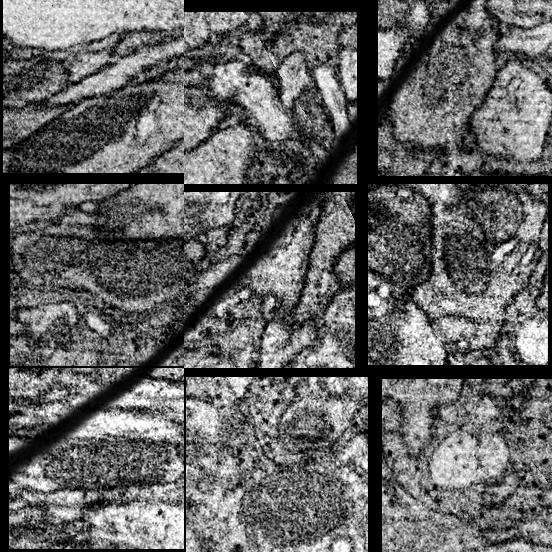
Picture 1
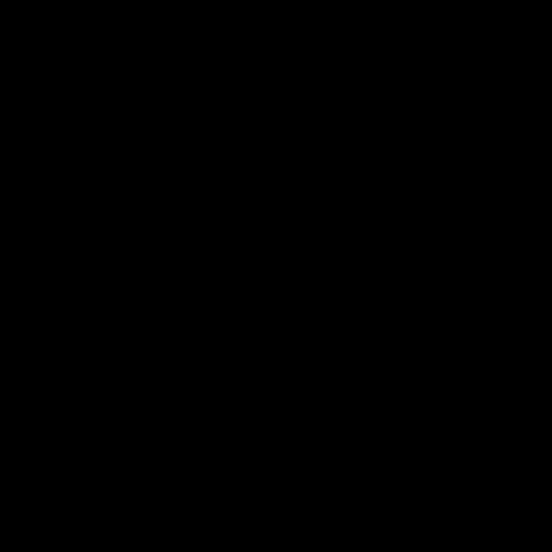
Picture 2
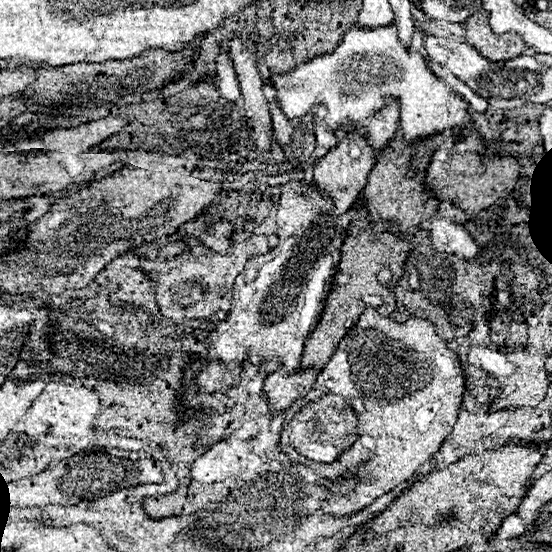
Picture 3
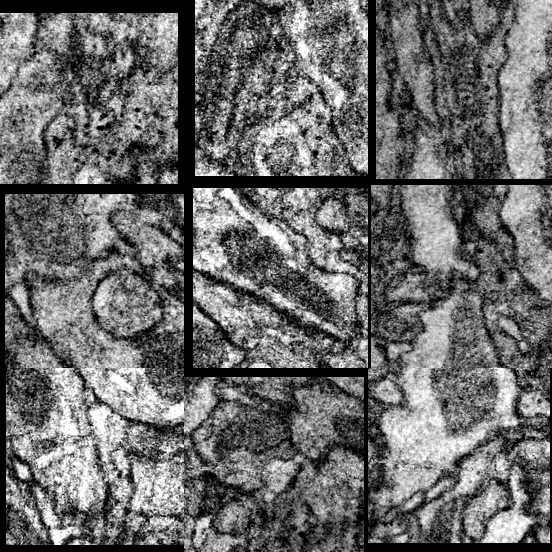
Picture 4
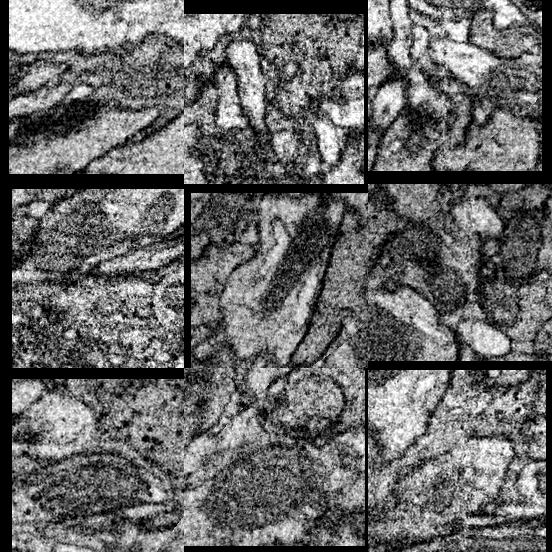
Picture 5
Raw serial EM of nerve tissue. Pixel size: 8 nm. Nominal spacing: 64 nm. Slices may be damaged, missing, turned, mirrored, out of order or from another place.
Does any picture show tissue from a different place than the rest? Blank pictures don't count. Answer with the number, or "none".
none

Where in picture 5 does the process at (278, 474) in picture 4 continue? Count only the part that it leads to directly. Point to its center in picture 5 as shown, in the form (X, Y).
(477, 216)

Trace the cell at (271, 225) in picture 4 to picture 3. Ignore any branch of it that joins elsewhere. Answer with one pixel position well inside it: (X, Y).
(276, 303)

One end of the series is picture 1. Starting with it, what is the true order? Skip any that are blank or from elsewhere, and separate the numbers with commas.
1, 5, 3, 4

